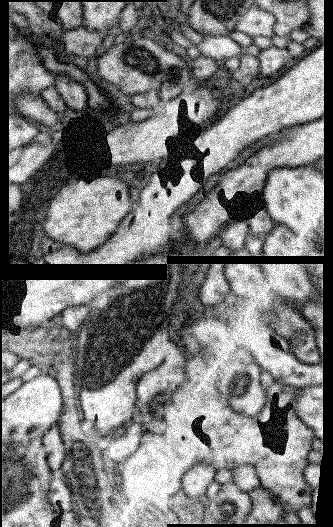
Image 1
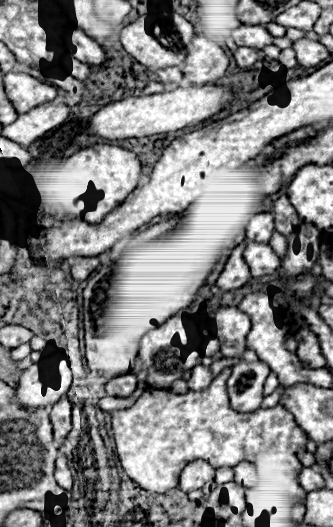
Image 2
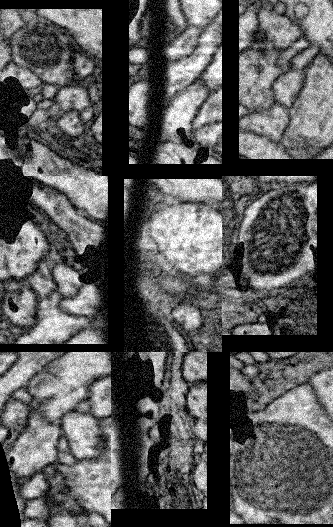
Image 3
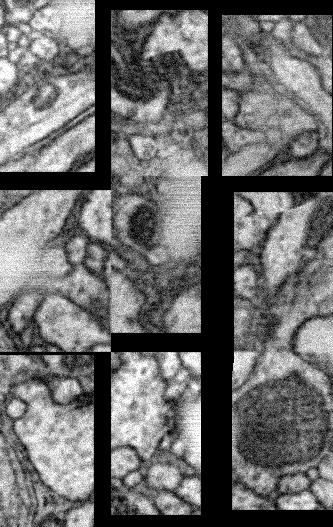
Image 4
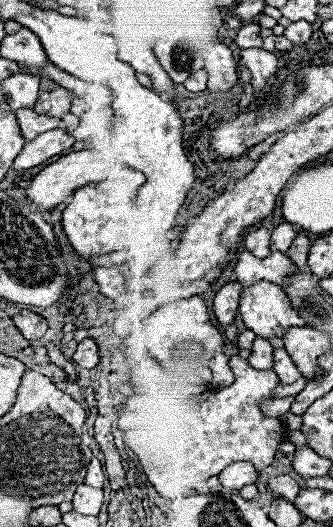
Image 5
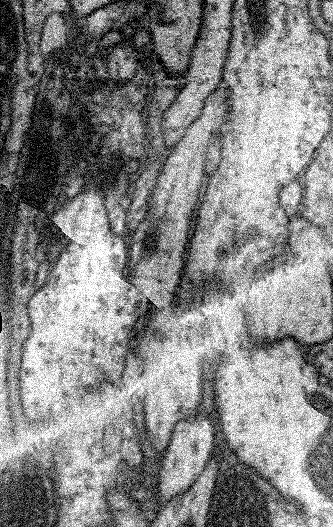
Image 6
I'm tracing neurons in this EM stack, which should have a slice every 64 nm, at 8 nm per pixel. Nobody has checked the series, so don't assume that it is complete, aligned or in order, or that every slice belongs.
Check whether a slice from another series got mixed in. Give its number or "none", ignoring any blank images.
6

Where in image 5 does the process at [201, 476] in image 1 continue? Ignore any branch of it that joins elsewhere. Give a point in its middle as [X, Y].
[237, 476]

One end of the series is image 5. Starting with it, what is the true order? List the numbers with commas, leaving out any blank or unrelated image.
5, 4, 3, 2, 1

